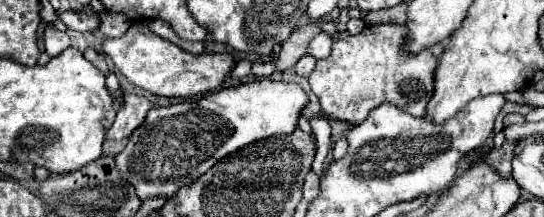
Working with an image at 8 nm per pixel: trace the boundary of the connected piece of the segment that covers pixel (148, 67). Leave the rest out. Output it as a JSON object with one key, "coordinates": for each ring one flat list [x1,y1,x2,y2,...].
{"coordinates":[[132,23,132,27,122,37,106,39,102,43,102,51,112,59,116,69,136,87,142,87,152,95,164,97,196,97,214,91,230,75,230,69,234,65,232,57,226,53,214,55,186,53,174,43,154,35,146,23]]}

